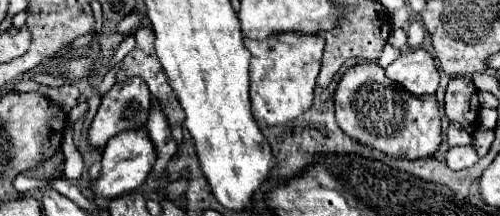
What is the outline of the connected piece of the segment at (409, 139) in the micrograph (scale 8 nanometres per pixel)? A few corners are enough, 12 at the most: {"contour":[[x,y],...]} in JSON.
{"contour":[[375,62],[335,90],[347,136],[389,158],[441,144],[435,96],[413,96]]}

